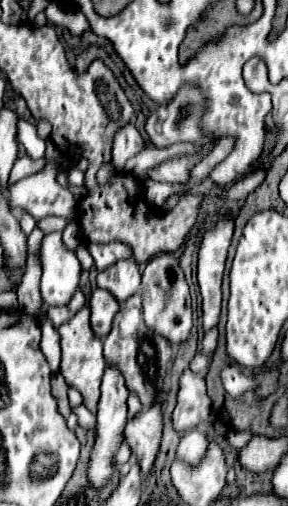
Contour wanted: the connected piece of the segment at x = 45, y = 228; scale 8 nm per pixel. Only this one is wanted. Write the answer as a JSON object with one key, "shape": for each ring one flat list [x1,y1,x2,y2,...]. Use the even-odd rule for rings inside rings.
{"shape":[[47,216,39,220,36,224,44,234,49,234,54,231,63,231,69,220,58,216]]}

